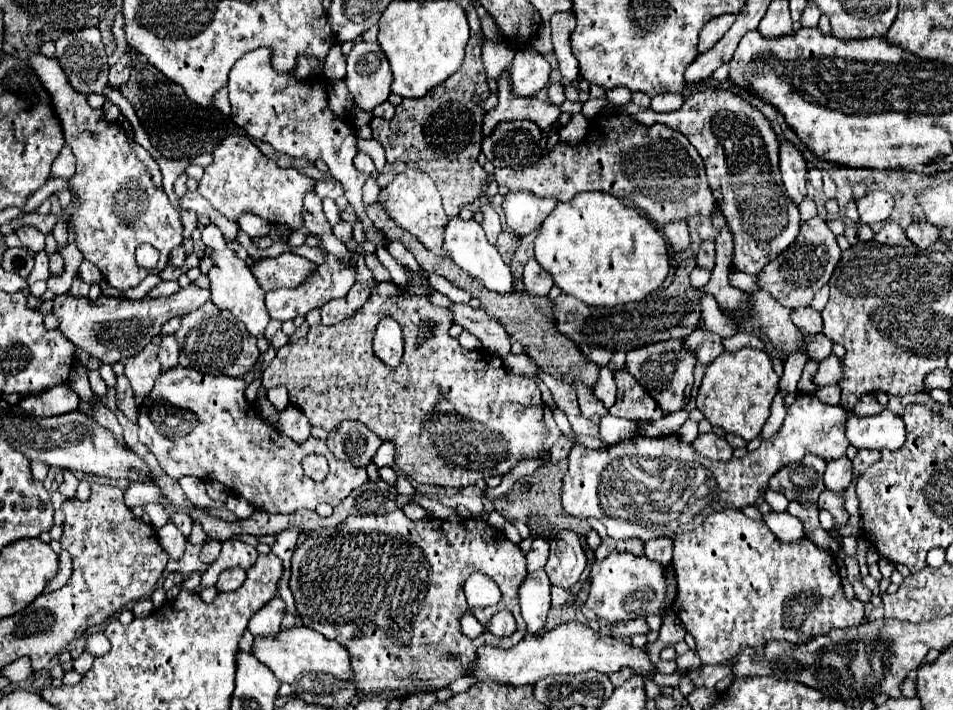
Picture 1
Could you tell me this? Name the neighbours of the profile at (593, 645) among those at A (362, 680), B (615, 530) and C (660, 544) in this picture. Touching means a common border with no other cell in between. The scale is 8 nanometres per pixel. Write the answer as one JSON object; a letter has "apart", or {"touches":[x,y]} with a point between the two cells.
{"A":{"touches":[494,647]},"B":"apart","C":"apart"}

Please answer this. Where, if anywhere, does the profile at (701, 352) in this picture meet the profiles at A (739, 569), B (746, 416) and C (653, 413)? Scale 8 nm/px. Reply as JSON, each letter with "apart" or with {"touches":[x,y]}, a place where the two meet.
{"A":"apart","B":{"touches":[715,359]},"C":"apart"}

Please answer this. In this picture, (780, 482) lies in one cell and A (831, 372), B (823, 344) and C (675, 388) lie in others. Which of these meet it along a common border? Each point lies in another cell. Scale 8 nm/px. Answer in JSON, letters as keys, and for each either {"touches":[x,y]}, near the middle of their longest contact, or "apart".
{"A":"apart","B":"apart","C":"apart"}

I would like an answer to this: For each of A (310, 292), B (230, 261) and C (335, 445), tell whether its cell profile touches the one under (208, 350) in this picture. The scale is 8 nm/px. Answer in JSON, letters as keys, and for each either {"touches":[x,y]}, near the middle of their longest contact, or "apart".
{"A":"apart","B":{"touches":[234,317]},"C":"apart"}

